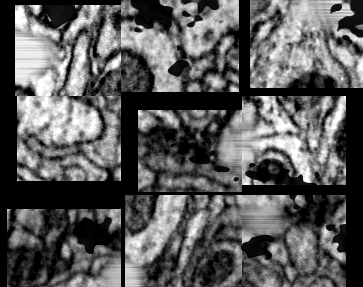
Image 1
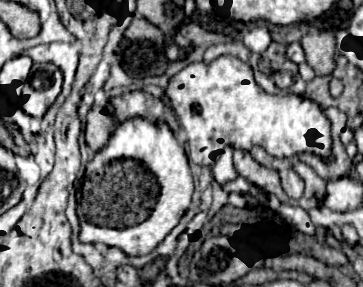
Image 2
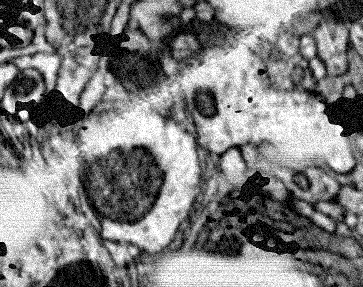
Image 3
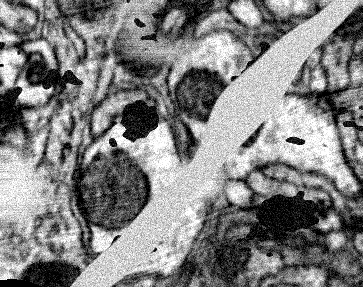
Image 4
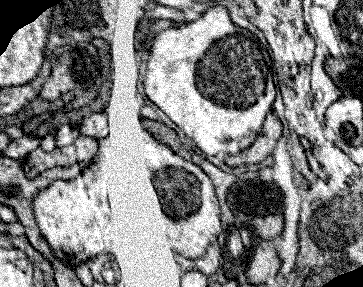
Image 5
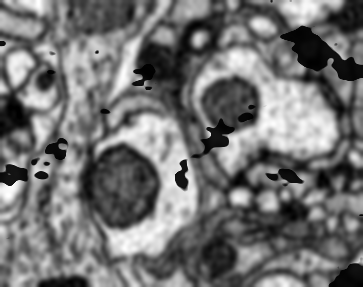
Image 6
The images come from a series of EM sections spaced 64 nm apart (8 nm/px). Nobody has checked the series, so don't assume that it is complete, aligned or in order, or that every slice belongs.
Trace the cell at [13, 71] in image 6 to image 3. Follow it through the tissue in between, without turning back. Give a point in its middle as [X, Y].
[1, 77]

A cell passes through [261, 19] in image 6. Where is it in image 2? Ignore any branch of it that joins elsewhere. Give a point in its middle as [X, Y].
[258, 40]

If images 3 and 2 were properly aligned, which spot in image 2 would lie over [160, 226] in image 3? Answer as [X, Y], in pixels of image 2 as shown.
[153, 233]

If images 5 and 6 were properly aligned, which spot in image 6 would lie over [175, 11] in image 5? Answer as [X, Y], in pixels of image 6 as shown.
[134, 273]

